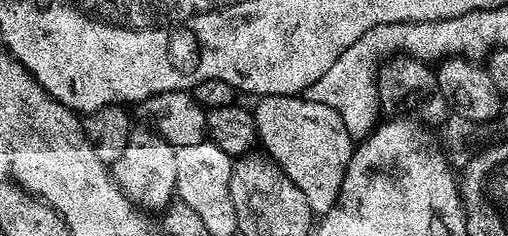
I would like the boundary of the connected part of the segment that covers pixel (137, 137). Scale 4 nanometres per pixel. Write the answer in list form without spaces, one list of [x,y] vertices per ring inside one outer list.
[[[150,127],[132,128],[129,143],[125,143],[125,151],[121,159],[109,166],[112,177],[121,191],[135,205],[144,211],[162,211],[171,204],[176,196],[177,155],[175,146],[170,145],[160,133]]]

